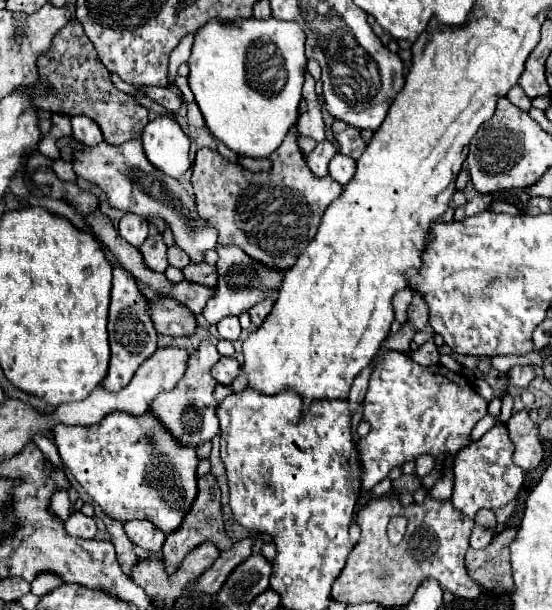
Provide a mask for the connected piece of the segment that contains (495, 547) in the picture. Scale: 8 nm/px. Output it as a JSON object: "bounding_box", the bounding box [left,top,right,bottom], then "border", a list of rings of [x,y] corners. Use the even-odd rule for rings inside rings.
{"bounding_box":[466,528,516,594],"border":[[[506,528],[494,536],[484,550],[470,548],[466,552],[468,574],[490,594],[508,594],[512,590],[512,568],[508,546],[516,536],[516,528]]]}

